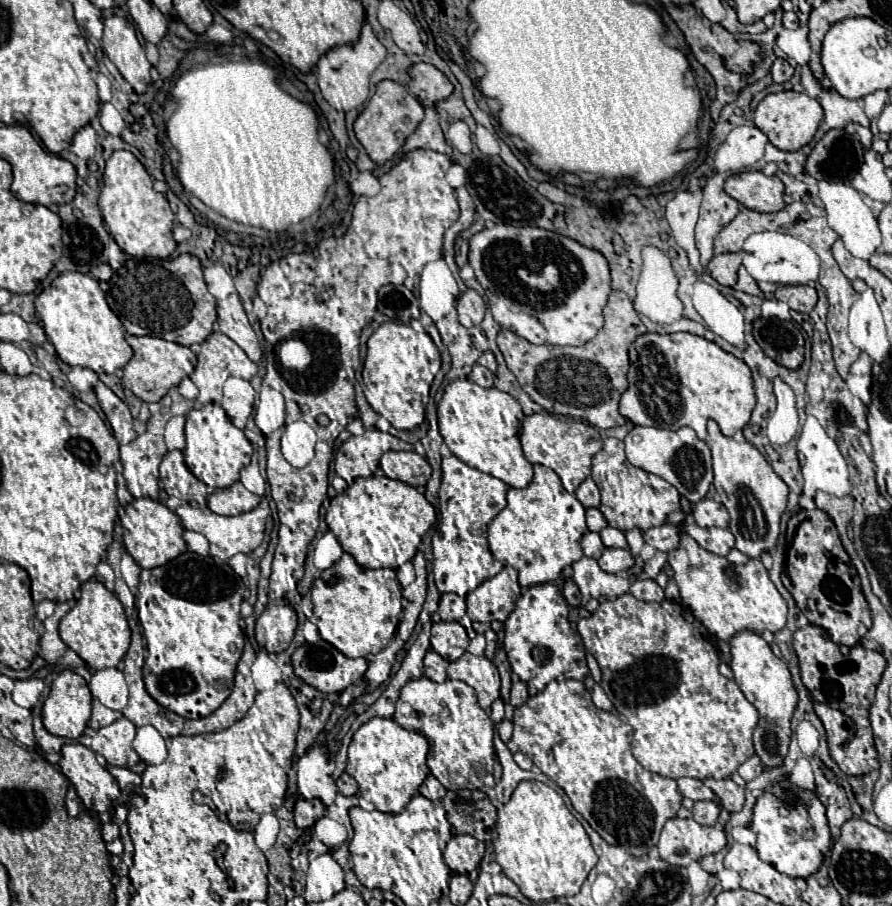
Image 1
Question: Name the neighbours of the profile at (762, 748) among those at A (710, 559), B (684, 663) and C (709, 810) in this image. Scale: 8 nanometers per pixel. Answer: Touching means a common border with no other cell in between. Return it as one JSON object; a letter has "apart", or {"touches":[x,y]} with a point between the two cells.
{"A":{"touches":[743,630]},"B":{"touches":[754,708]},"C":"apart"}

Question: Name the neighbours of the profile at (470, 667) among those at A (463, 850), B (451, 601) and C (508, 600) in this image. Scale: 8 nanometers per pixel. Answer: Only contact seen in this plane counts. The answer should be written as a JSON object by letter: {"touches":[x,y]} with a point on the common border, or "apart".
{"A":"apart","B":"apart","C":"apart"}

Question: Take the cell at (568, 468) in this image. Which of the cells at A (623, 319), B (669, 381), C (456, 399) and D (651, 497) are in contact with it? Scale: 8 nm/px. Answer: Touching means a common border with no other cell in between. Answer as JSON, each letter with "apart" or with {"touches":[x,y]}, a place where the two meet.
{"A":{"touches":[571,417]},"B":"apart","C":{"touches":[520,443]},"D":{"touches":[594,455]}}

